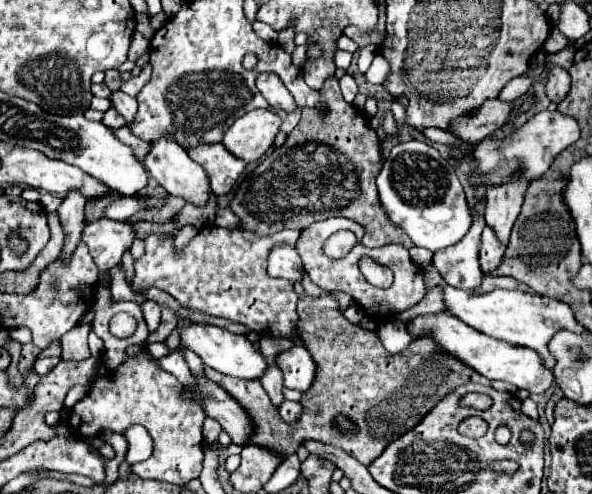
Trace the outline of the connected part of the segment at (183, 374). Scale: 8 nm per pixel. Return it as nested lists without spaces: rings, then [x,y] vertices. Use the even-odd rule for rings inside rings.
[[[173,351],[171,355],[161,357],[161,359],[157,361],[157,365],[159,365],[161,369],[173,373],[173,375],[179,379],[179,383],[183,383],[183,385],[193,385],[191,371],[189,371],[189,367],[187,367],[187,363],[185,363],[185,359],[183,359],[181,353]]]

